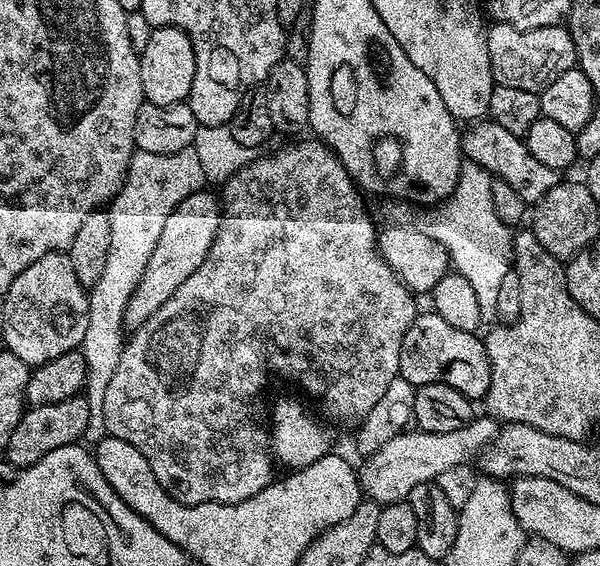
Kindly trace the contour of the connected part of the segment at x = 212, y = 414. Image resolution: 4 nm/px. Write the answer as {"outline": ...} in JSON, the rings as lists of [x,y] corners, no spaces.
{"outline":[[[310,140],[287,145],[268,157],[256,156],[252,163],[222,182],[219,230],[213,239],[213,247],[209,247],[209,255],[205,255],[201,267],[197,267],[197,271],[193,271],[193,275],[189,275],[189,279],[185,279],[185,283],[181,283],[181,287],[177,287],[177,291],[173,291],[173,295],[157,307],[157,311],[153,311],[151,318],[136,333],[130,334],[123,347],[121,363],[117,363],[117,371],[113,371],[113,379],[109,379],[109,387],[105,390],[105,427],[108,434],[125,439],[125,443],[133,443],[133,447],[145,455],[149,467],[153,467],[157,483],[165,487],[170,497],[186,505],[241,503],[271,484],[273,461],[269,456],[269,425],[265,420],[265,409],[263,413],[259,406],[263,401],[263,388],[267,385],[267,373],[296,381],[309,396],[319,400],[325,416],[335,421],[354,423],[362,422],[369,411],[373,411],[381,394],[389,388],[389,383],[399,376],[401,343],[405,339],[405,331],[409,331],[416,319],[416,298],[379,253],[377,228],[363,206],[364,194],[340,163],[339,156],[322,141]]]}

